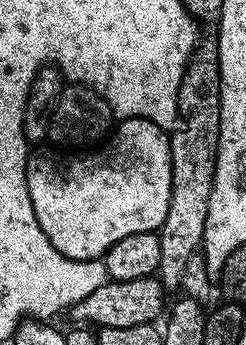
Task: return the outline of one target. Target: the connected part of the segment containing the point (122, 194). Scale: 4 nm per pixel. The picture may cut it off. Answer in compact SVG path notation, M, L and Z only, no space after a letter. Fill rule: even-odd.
M121 119L104 145L86 150L84 153L57 154L61 155L37 155L34 159L32 156L25 169L25 184L31 193L31 205L35 209L35 217L39 221L43 233L47 233L51 245L55 245L55 249L59 249L59 253L72 259L101 259L111 249L111 245L115 245L115 241L123 241L123 237L131 237L131 233L160 232L171 201L171 149L166 128L155 125L149 119Z

